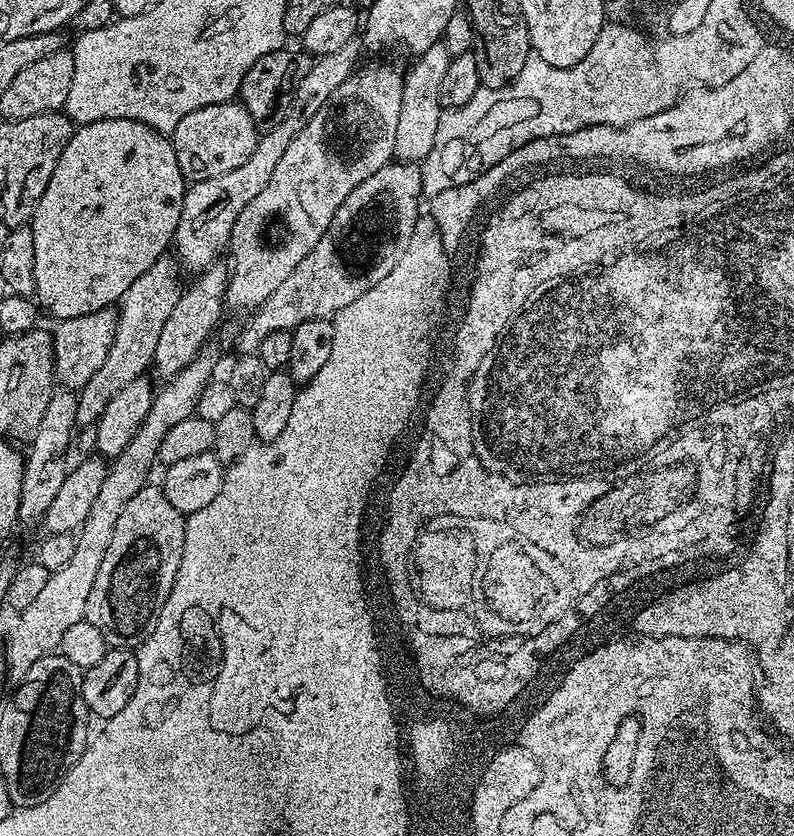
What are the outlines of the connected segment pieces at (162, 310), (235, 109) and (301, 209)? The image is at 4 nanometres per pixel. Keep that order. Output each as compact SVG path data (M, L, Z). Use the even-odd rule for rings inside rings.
M175 259L155 260L120 297L113 344L109 348L109 354L103 366L79 389L76 401L77 421L99 420L110 398L114 398L114 394L118 394L122 386L126 386L135 377L143 375L149 369L152 364L152 355L158 346L158 334L162 334L162 326L166 326L166 318L170 318L170 310L174 310L174 302L178 302L182 291L179 275L181 276L181 273L178 271Z
M239 102L202 106L186 114L186 118L182 118L182 122L178 122L178 126L174 126L170 133L174 158L185 181L218 178L218 174L226 174L229 170L242 166L242 162L250 158L258 139L255 123L257 124L257 121L252 113Z
M368 64L357 67L334 94L325 102L324 107L308 120L308 125L298 133L286 146L286 154L274 166L274 174L270 174L270 182L262 186L262 194L242 210L242 214L232 227L232 260L230 259L230 275L228 289L224 295L227 307L248 308L255 310L263 304L290 274L294 274L294 266L318 246L322 234L330 226L338 206L346 202L346 198L370 174L382 170L393 159L395 140L398 134L398 114L401 113L402 94L405 69L396 64Z

